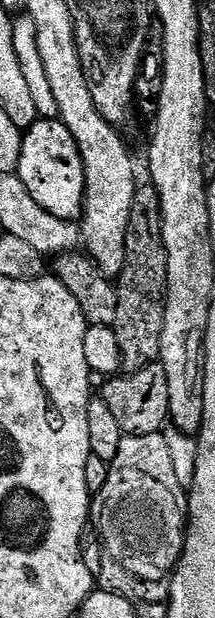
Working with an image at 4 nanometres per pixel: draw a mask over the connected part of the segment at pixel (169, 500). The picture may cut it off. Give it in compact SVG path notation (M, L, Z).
M162 432L141 435L140 437L124 436L121 447L117 451L117 459L113 459L109 466L105 487L101 488L99 493L94 494L91 513L99 517L105 516L106 513L116 513L119 517L127 518L123 521L124 526L115 525L112 527L111 533L104 532L102 534L101 540L108 558L104 560L99 581L100 584L103 583L104 590L121 593L131 601L143 601L150 596L148 593L151 591L151 587L145 581L137 579L140 575L147 575L149 573L147 567L153 569L153 565L141 563L141 555L139 555L139 565L133 565L132 570L123 573L119 558L132 556L134 553L146 553L146 556L153 557L153 563L155 563L155 557L166 557L168 561L177 565L179 556L183 554L183 538L187 527L188 494L181 487L181 483L177 483L177 474L173 472L173 459L169 455L169 443Z

